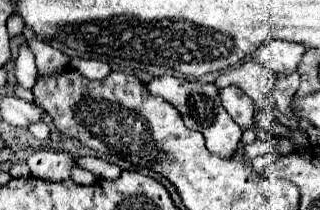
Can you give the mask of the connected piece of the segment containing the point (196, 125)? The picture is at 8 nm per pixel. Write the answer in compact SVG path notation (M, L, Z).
M165 75L165 77L157 77L151 83L147 83L149 91L157 97L163 97L165 101L169 101L183 117L183 123L193 129L203 133L205 141L207 141L207 149L215 155L221 157L231 157L235 153L235 147L241 141L241 127L229 117L229 113L225 111L221 99L219 99L219 89L211 83L201 83L201 81L187 81L183 77L175 77L175 75Z

